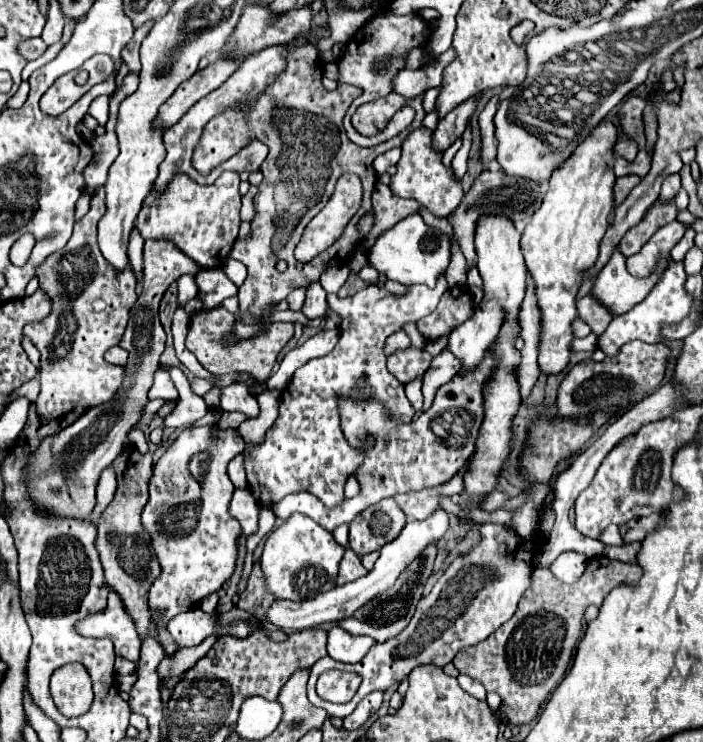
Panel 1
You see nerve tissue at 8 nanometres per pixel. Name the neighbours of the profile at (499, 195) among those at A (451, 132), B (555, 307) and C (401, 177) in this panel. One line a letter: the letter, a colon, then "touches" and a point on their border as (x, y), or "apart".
A: apart
B: touches (534, 212)
C: touches (457, 207)

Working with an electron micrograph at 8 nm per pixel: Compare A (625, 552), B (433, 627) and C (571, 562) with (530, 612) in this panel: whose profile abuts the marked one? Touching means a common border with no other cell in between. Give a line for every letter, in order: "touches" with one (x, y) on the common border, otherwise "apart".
A: touches (618, 560)
B: touches (502, 624)
C: touches (566, 582)

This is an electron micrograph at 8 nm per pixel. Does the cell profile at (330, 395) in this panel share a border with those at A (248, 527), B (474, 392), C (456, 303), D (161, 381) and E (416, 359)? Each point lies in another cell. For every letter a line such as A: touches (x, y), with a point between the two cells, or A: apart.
A: touches (254, 496)
B: touches (364, 396)
C: touches (435, 307)
D: apart
E: touches (392, 374)

